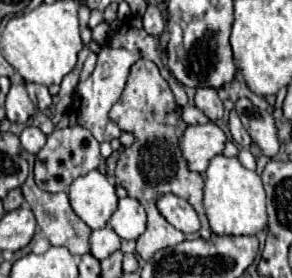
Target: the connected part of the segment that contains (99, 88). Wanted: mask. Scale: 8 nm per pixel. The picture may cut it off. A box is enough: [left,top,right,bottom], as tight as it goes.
[76,16,188,142]

